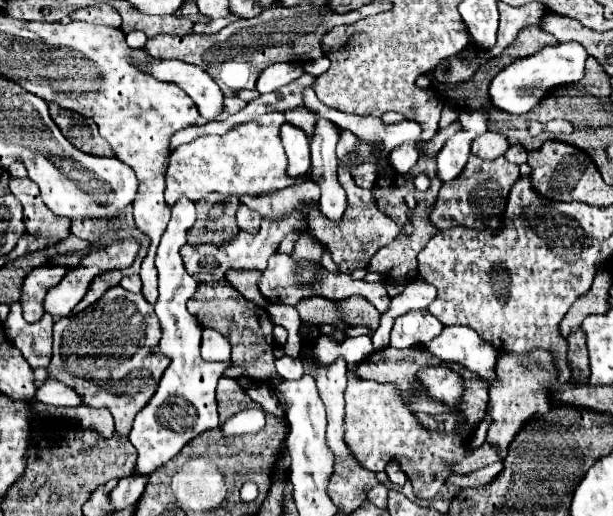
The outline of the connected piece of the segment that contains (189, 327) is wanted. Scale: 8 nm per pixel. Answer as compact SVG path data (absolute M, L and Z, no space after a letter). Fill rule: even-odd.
M181 197L171 211L171 221L157 247L155 265L159 271L159 299L155 303L155 313L161 321L163 337L153 351L171 358L171 365L165 369L151 401L137 413L133 429L129 433L129 441L139 453L137 459L139 475L151 475L165 461L173 459L183 449L183 445L187 445L193 437L201 435L207 429L219 427L215 387L217 381L232 365L230 361L207 362L201 359L199 339L203 327L185 307L185 303L197 289L197 281L185 271L179 249L187 243L187 231L191 229L193 223L195 223L195 205L187 197ZM171 429L181 429L181 431L175 433Z

